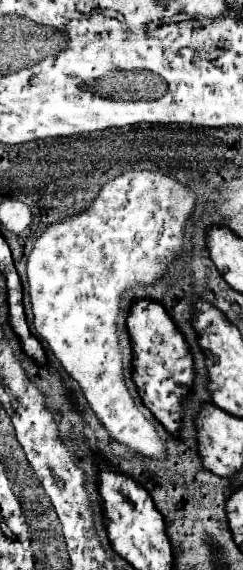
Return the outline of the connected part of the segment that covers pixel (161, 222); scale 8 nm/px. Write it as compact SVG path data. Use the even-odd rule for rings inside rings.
M130 170L110 180L86 212L46 228L28 258L36 332L80 384L88 404L112 438L142 456L158 460L166 460L166 446L126 390L116 316L120 294L136 284L154 284L184 248L182 234L194 204L196 194L180 186L178 180L160 172Z

